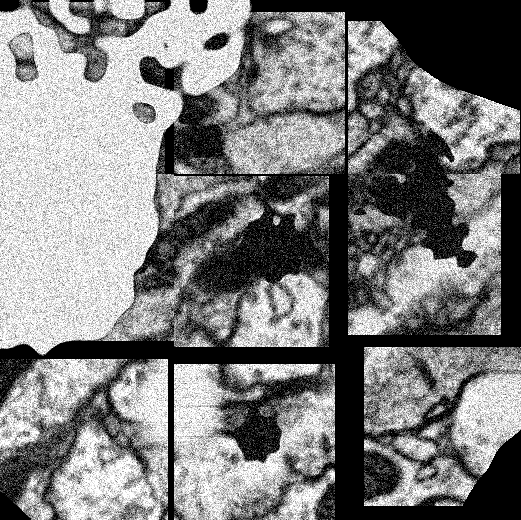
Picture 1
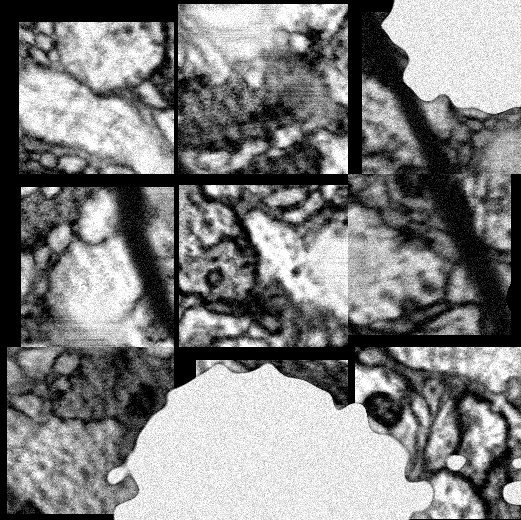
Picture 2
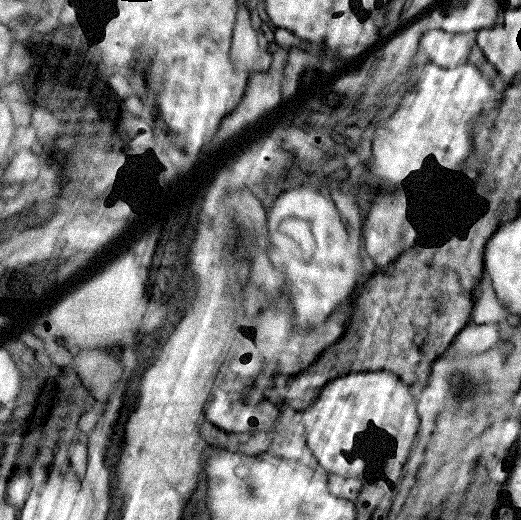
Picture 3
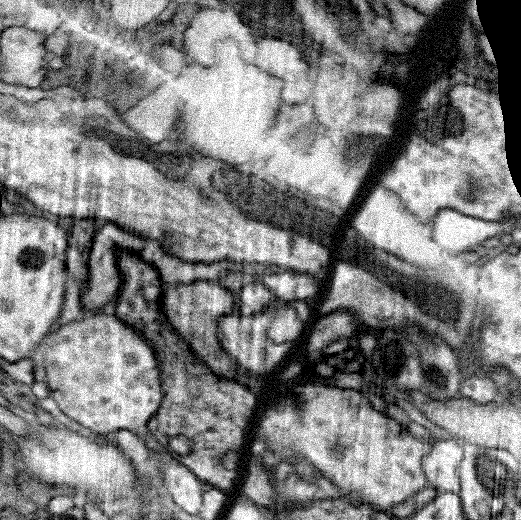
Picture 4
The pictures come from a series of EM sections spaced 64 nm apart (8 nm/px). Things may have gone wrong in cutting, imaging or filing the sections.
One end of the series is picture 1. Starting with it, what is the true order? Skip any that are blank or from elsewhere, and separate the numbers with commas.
1, 3, 4, 2

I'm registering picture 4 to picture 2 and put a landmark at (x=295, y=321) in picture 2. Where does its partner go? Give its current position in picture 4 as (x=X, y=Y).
(x=278, y=484)

